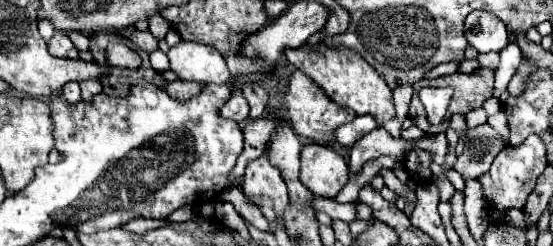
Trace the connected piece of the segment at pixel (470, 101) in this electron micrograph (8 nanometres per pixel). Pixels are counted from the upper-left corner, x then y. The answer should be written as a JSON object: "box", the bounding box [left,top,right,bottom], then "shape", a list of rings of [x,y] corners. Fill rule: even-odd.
{"box":[416,68,494,135],"shape":[[[480,68],[472,74],[450,74],[450,76],[440,76],[434,80],[420,80],[416,84],[418,88],[422,86],[452,86],[454,93],[447,109],[447,114],[443,123],[438,126],[429,126],[426,132],[437,135],[445,132],[449,127],[450,116],[454,113],[466,114],[478,106],[482,106],[484,100],[492,96],[492,86],[494,86],[494,72],[488,68]]]}

